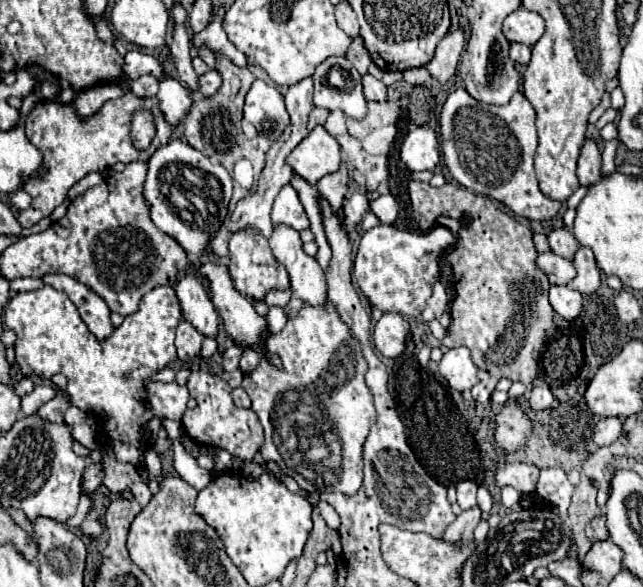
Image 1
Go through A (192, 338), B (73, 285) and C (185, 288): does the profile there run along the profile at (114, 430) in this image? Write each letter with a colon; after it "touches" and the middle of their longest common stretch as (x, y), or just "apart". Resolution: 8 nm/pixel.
A: touches (174, 340)
B: touches (70, 300)
C: touches (178, 302)

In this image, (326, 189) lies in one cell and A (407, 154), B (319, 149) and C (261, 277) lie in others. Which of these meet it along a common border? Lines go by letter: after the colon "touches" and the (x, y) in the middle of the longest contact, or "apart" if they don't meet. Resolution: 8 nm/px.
A: apart
B: touches (329, 172)
C: apart

